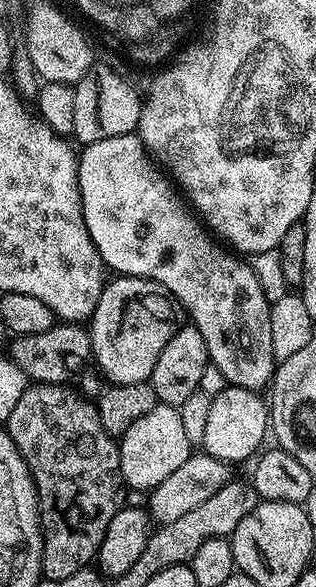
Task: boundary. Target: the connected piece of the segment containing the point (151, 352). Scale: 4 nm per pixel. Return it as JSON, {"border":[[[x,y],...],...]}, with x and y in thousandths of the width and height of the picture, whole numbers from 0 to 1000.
{"border":[[[364,468],[329,484],[282,549],[294,615],[354,656],[446,652],[478,641],[497,605],[554,569],[560,514],[509,482],[456,472]]]}

